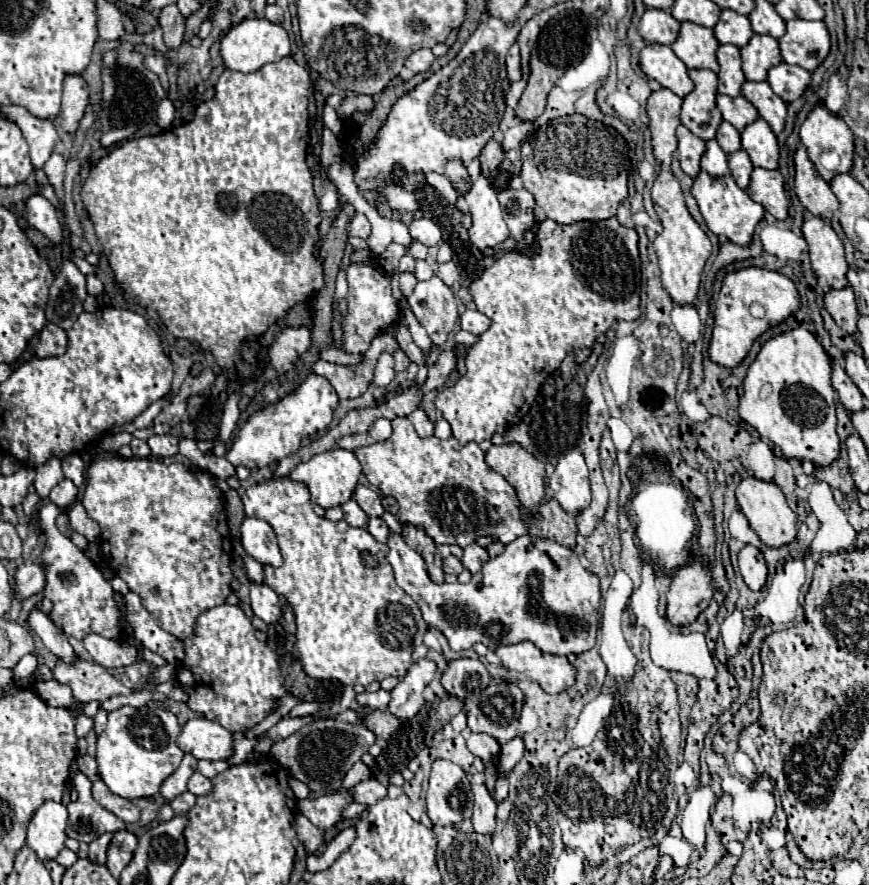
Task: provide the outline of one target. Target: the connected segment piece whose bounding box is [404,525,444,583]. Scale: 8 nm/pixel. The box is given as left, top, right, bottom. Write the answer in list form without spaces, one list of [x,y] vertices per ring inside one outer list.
[[[404,525],[404,541],[424,557],[431,580],[434,583],[444,583],[442,558],[438,556],[438,549],[434,541],[422,529],[418,529],[414,525]]]

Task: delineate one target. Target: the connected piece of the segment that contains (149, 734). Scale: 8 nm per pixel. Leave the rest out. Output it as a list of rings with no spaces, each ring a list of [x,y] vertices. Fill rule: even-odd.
[[[120,707],[108,715],[108,725],[104,733],[98,737],[98,771],[108,789],[124,799],[150,797],[160,791],[160,785],[166,777],[174,773],[180,765],[184,753],[178,749],[176,739],[182,731],[176,715],[156,707]]]

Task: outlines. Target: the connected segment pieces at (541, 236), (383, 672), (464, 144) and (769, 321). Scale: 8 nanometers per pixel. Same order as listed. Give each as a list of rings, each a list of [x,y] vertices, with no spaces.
[[[616,217],[604,221],[578,221],[572,225],[558,225],[552,219],[544,219],[538,225],[534,251],[504,253],[470,285],[470,293],[478,311],[492,321],[492,327],[470,347],[466,375],[452,387],[440,389],[436,397],[436,407],[462,445],[470,441],[480,443],[516,425],[528,413],[544,379],[560,367],[568,353],[592,347],[598,335],[606,333],[614,321],[634,321],[640,317],[638,233],[636,229],[620,225]]]
[[[272,477],[272,479],[264,479],[256,485],[250,485],[242,495],[242,503],[244,506],[244,513],[246,517],[256,517],[256,519],[262,519],[266,521],[274,533],[276,533],[276,539],[278,539],[278,545],[280,545],[280,553],[284,557],[284,565],[274,569],[274,567],[264,567],[264,573],[266,573],[266,583],[280,595],[284,595],[288,599],[288,603],[292,605],[294,609],[294,615],[296,615],[296,625],[298,625],[298,631],[296,631],[296,647],[300,651],[300,661],[302,661],[302,667],[304,667],[304,673],[316,681],[324,681],[324,679],[336,679],[344,685],[370,685],[372,681],[382,681],[386,677],[398,677],[402,679],[410,667],[412,667],[412,651],[414,651],[414,635],[418,631],[416,627],[416,615],[418,615],[418,605],[414,603],[414,599],[402,591],[396,581],[394,581],[394,571],[390,569],[390,563],[386,561],[386,543],[378,543],[366,529],[358,529],[358,527],[350,527],[346,521],[328,521],[326,517],[318,517],[314,511],[312,511],[312,501],[310,501],[310,493],[308,493],[308,487],[304,483],[298,483],[298,481],[292,481],[290,477]]]
[[[486,15],[450,65],[396,101],[388,121],[380,129],[374,145],[360,157],[354,173],[354,181],[370,205],[376,205],[378,187],[388,183],[398,169],[442,173],[446,159],[460,157],[468,165],[480,155],[504,115],[504,87],[510,85],[504,57],[518,33],[518,21],[504,25],[500,19]]]
[[[748,267],[728,273],[714,315],[714,331],[710,341],[710,359],[722,367],[736,367],[748,355],[752,343],[770,327],[786,321],[800,309],[800,295],[792,279],[776,271]]]

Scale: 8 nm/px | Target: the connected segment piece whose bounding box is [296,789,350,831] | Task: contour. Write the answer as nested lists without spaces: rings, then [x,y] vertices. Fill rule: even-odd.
[[[338,791],[334,795],[322,795],[316,799],[300,799],[296,809],[308,817],[320,831],[330,829],[342,815],[342,809],[350,805],[350,791]]]

